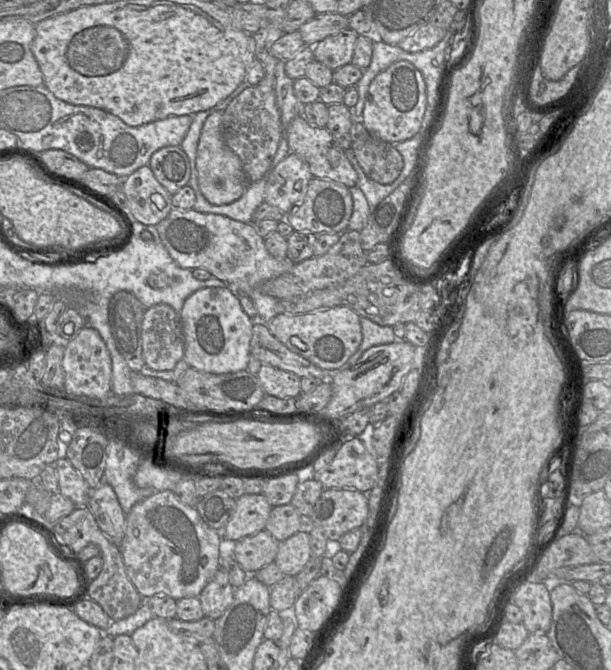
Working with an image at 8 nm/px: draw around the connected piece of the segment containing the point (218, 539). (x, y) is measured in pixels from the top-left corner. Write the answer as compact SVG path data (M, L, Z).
M172 490L157 491L156 494L137 502L126 515L125 533L120 545L126 574L143 599L156 594L165 594L175 600L199 597L221 567L224 551L228 547L221 532L209 527L197 509L182 503Z

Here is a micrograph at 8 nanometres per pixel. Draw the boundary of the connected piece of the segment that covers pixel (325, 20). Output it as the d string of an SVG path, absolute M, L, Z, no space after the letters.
M337 13L316 14L305 22L298 31L306 46L314 47L327 36L348 28L348 16Z

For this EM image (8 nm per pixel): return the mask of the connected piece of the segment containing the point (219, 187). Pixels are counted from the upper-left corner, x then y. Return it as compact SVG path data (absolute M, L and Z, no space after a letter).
M223 111L212 113L205 120L196 154L199 188L208 202L213 205L229 204L245 192L248 181L239 157L225 144L222 137Z

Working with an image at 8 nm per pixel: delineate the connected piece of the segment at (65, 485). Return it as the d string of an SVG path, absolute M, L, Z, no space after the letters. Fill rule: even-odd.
M65 457L55 462L58 473L59 492L71 499L76 506L88 506L90 487Z

